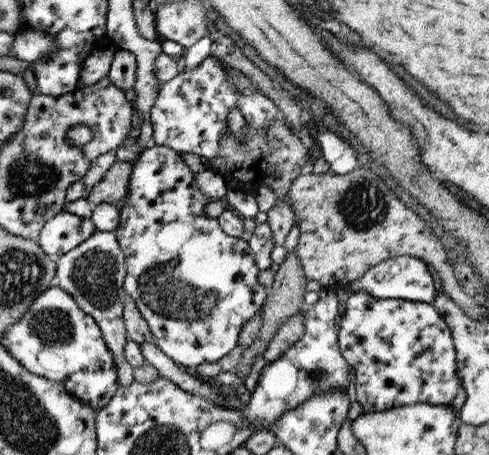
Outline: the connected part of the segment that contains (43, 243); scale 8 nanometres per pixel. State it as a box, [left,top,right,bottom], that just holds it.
[36,211,95,259]

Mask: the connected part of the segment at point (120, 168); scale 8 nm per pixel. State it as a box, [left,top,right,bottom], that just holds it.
[87,161,132,208]

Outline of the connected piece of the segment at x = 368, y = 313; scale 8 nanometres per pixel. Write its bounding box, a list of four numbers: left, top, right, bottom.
[337,291,461,413]

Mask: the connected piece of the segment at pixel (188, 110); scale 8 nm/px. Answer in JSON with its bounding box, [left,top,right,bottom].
[150,55,238,159]

